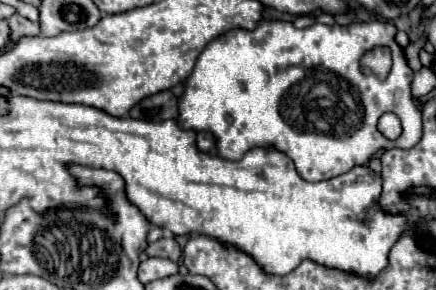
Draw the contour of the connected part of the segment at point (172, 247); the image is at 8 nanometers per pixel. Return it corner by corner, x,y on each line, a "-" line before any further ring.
159,238
157,242
151,242
145,252
147,252
147,256
169,258
173,262
179,262
179,258
181,258
181,246
175,242
175,238

